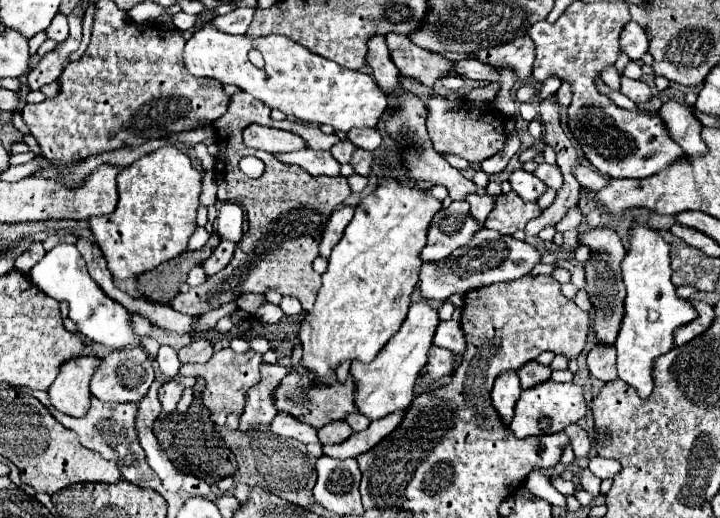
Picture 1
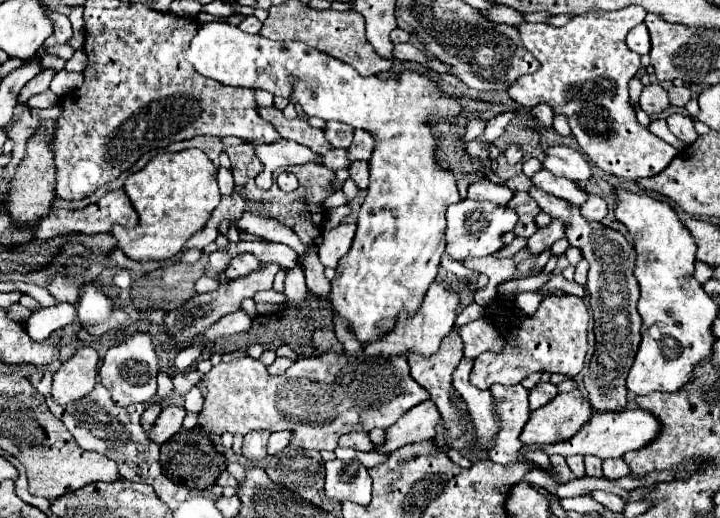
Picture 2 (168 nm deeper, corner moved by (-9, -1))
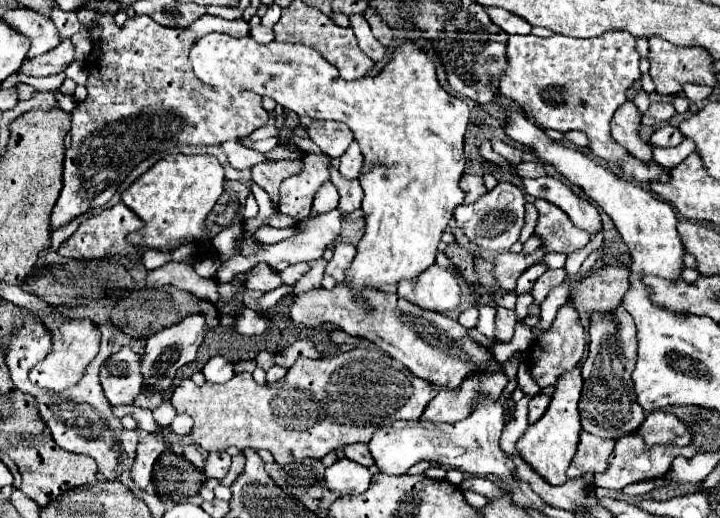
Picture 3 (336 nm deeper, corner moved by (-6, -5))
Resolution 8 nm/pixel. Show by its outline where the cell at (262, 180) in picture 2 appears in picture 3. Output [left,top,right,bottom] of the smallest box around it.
[222,141,268,169]

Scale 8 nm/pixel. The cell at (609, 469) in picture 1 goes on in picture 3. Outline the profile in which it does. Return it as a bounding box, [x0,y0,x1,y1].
[594,437,682,489]

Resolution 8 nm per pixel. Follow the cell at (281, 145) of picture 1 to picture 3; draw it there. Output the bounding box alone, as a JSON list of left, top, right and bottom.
[52,13,268,229]

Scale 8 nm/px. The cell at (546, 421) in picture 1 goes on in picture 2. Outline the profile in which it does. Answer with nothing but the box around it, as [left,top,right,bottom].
[521,389,593,445]

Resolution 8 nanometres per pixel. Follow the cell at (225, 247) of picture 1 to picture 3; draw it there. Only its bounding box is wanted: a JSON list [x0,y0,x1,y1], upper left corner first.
[244,263,282,293]

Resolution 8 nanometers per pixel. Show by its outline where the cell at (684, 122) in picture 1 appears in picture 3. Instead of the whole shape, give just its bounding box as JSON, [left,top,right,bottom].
[650,125,682,147]

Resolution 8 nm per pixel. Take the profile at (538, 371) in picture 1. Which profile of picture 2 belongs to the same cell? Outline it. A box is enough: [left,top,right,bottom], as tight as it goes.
[529,383,557,411]

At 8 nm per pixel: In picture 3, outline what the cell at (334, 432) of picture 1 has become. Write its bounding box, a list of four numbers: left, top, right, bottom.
[344,443,374,467]

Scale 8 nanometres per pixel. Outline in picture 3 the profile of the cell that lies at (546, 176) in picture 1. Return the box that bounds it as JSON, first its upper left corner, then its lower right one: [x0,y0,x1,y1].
[522,177,602,235]

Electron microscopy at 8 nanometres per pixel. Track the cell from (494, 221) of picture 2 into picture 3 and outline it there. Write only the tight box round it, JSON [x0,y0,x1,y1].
[454,183,524,251]

